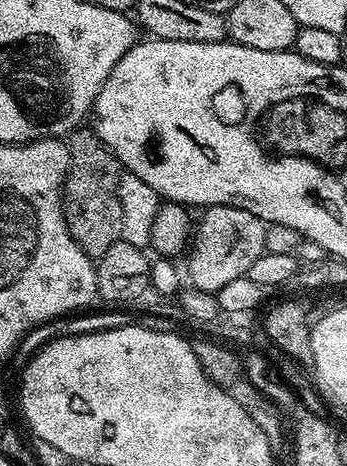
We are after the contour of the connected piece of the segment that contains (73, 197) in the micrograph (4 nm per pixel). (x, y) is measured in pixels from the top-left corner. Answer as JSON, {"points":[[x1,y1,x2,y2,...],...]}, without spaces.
{"points":[[80,127,67,138,70,163,68,174,64,177,64,218,73,239,86,251,86,255,99,259,114,247,116,241,121,240,122,231,122,199,118,199,118,183,122,166,118,158,98,139,91,127]]}

